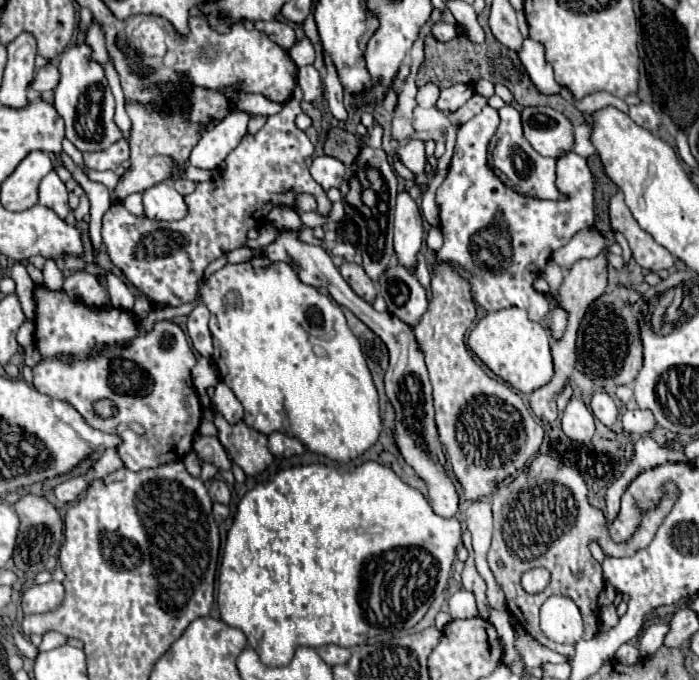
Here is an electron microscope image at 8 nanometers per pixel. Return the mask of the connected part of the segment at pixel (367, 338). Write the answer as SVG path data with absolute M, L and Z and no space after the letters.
M348 308L344 310L346 314L346 320L350 324L350 330L358 336L360 344L362 344L362 352L366 356L366 362L368 362L368 368L372 372L372 378L374 378L374 384L376 384L376 390L384 402L384 372L388 368L388 350L384 346L384 342L366 326L362 324Z

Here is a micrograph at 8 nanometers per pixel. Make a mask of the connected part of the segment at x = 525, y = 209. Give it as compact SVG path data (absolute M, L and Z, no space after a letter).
M486 106L480 114L476 114L470 122L462 124L456 134L454 156L450 162L450 170L446 180L436 190L436 204L440 208L440 230L444 234L444 246L436 252L440 260L454 262L458 270L470 280L474 288L476 302L486 308L488 312L504 310L504 308L524 308L530 312L534 322L542 322L548 314L550 300L546 294L540 294L532 288L532 282L540 276L546 262L552 258L554 250L562 248L576 232L588 230L594 224L594 198L592 198L592 174L588 170L586 158L578 156L576 152L568 152L566 156L558 158L558 178L556 188L564 198L558 200L540 200L532 196L518 194L516 190L504 186L504 182L492 172L488 166L488 142L498 128L498 110Z

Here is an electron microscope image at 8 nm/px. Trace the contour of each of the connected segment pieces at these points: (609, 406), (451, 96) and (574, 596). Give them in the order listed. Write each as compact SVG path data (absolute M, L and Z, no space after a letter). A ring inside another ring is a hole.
M596 392L596 394L592 394L592 398L590 398L590 406L592 406L594 416L596 416L602 424L606 424L608 428L616 422L618 408L616 408L614 400L612 400L606 392Z
M454 84L440 92L436 108L442 112L454 112L454 108L460 108L470 96L472 96L472 88L468 84Z
M540 454L534 458L534 462L540 464L540 466L534 464L534 478L522 474L508 486L502 486L494 492L492 498L494 536L488 552L488 564L494 578L498 580L498 584L506 594L510 614L542 646L556 648L540 630L540 606L546 602L546 598L550 596L570 598L582 612L584 620L582 638L590 640L598 632L598 594L604 588L602 566L592 558L590 542L598 540L604 550L604 556L622 558L634 554L638 548L650 544L650 540L658 530L658 524L662 522L662 516L666 516L666 512L670 510L670 504L674 504L674 496L678 496L678 492L674 492L674 488L666 488L668 496L666 500L662 500L662 508L658 508L658 512L648 512L638 532L626 544L614 544L608 536L604 514L588 504L586 498L588 488L582 476L552 456ZM532 500L534 500L534 512L530 512ZM532 568L546 568L550 572L550 582L546 590L538 594L528 594L520 584L522 574Z

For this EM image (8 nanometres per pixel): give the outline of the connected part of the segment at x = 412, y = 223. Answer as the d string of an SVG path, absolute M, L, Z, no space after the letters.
M400 190L396 198L396 220L394 220L394 250L398 254L398 262L414 272L414 260L420 250L424 236L422 214L416 200Z

